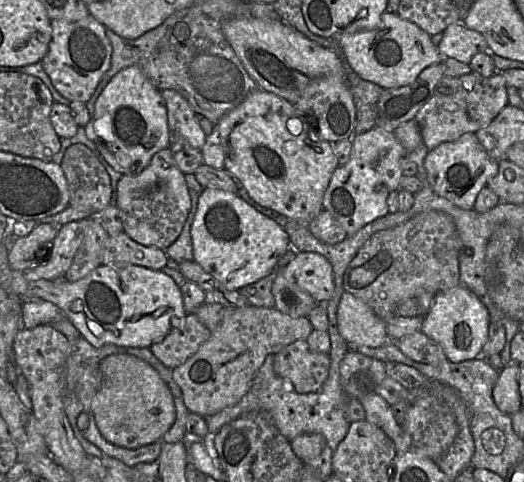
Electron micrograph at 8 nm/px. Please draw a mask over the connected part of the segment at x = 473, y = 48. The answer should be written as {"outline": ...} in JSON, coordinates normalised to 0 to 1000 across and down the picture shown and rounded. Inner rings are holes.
{"outline":[[[884,39],[855,54],[847,64],[838,106],[847,120],[868,120],[895,133],[905,114],[931,106],[931,89],[922,71],[893,58]]]}

